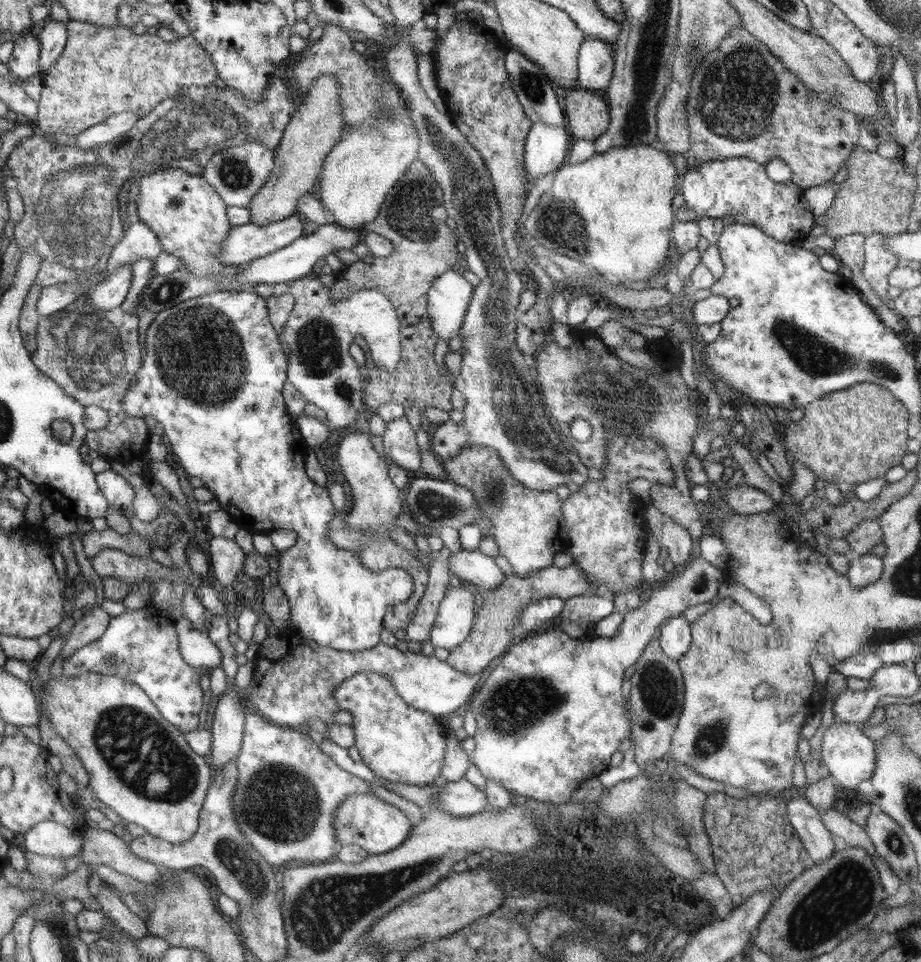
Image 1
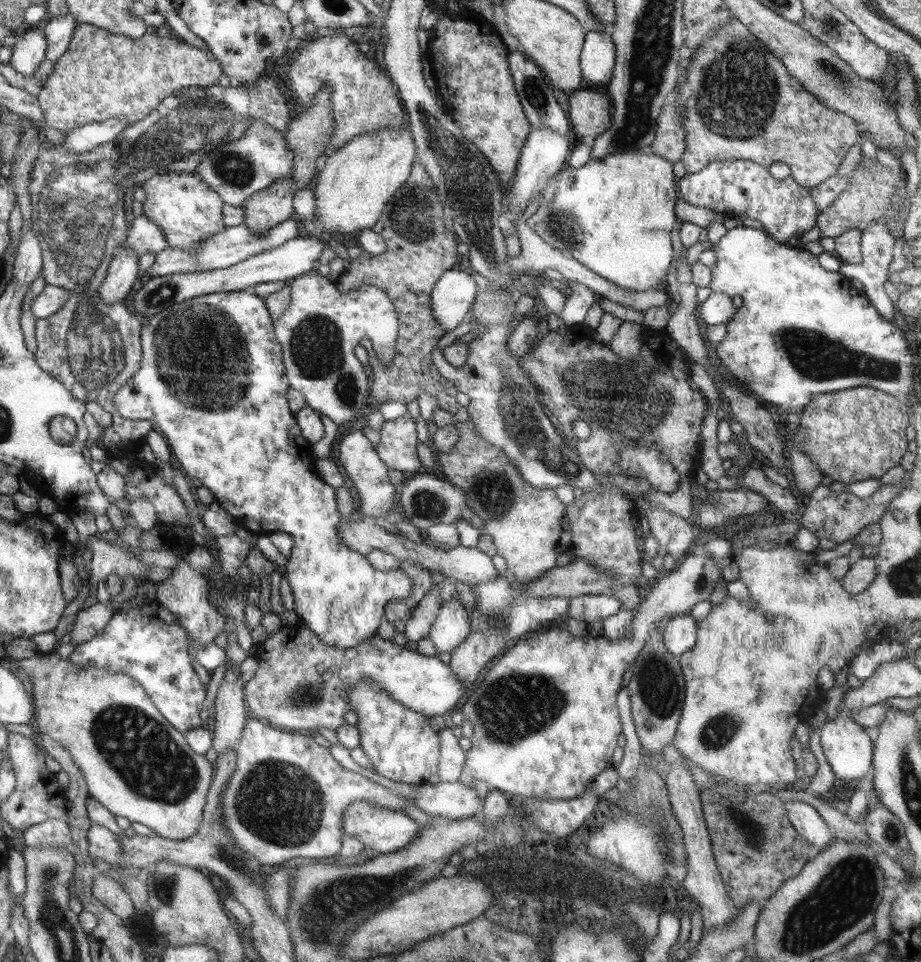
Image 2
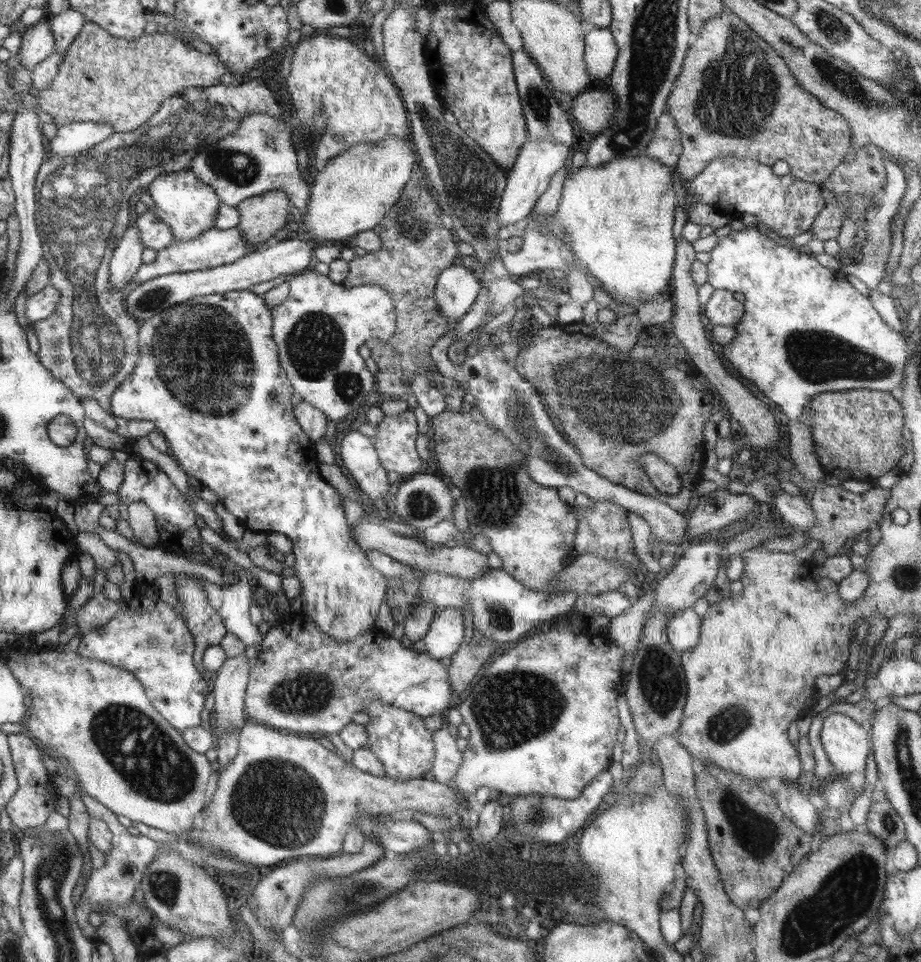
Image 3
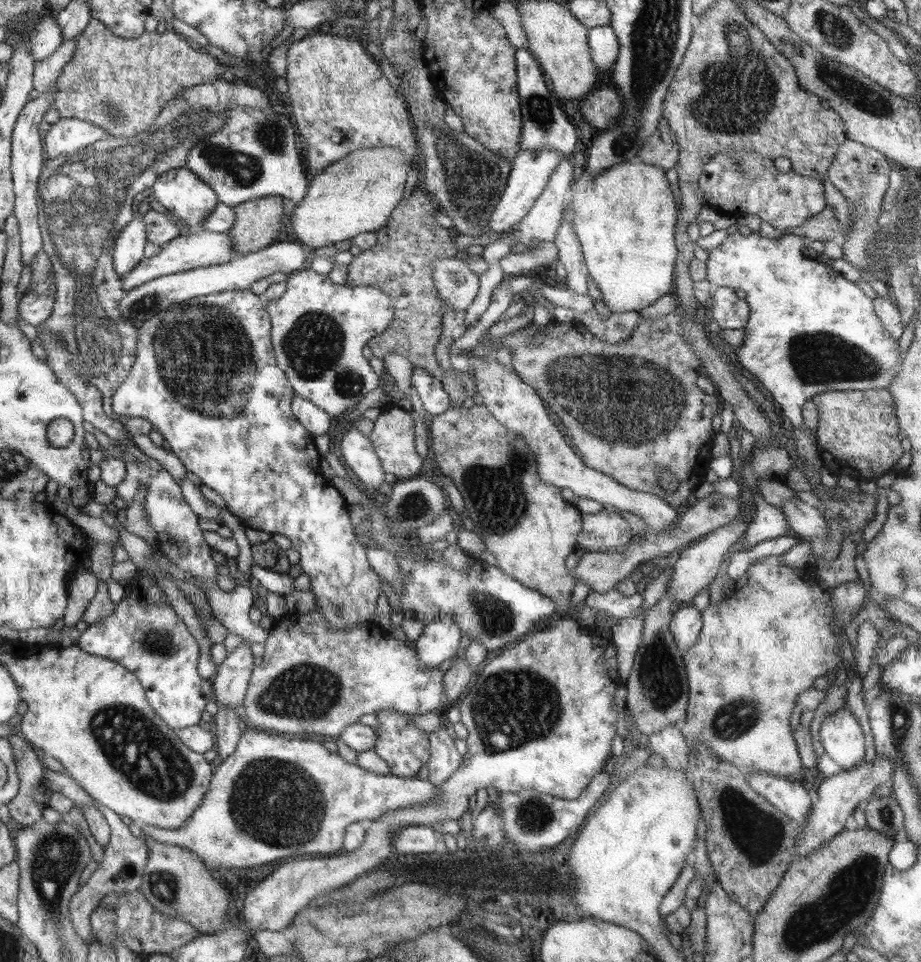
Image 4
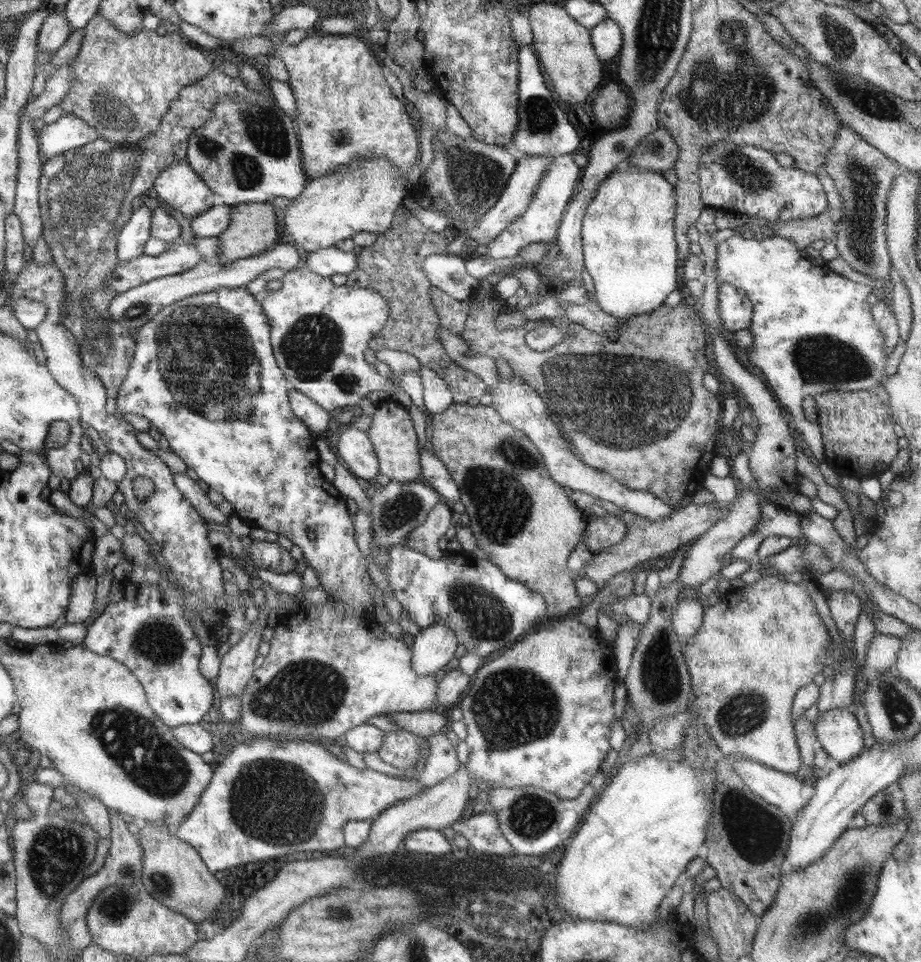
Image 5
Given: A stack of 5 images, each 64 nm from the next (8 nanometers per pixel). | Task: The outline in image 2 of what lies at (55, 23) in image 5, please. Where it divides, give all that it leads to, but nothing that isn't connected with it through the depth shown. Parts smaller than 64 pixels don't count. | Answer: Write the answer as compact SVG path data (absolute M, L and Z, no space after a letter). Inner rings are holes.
M40 25L25 33L21 31L14 33L16 45L13 46L10 64L24 77L32 78L37 66L46 60L49 42L43 30L43 26Z

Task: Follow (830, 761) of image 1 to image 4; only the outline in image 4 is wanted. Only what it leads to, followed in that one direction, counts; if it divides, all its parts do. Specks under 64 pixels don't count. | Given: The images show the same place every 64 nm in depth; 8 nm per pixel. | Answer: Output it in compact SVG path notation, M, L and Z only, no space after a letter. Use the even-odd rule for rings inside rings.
M846 709L829 714L822 722L818 736L826 754L844 770L855 768L866 756L862 728Z

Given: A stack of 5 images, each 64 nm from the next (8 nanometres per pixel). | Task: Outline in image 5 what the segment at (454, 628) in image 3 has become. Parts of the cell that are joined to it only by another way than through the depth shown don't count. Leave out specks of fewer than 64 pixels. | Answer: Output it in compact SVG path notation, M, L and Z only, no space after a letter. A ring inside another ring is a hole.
M435 625L421 629L412 643L414 670L421 676L436 675L454 658L458 645L454 634L447 627Z

